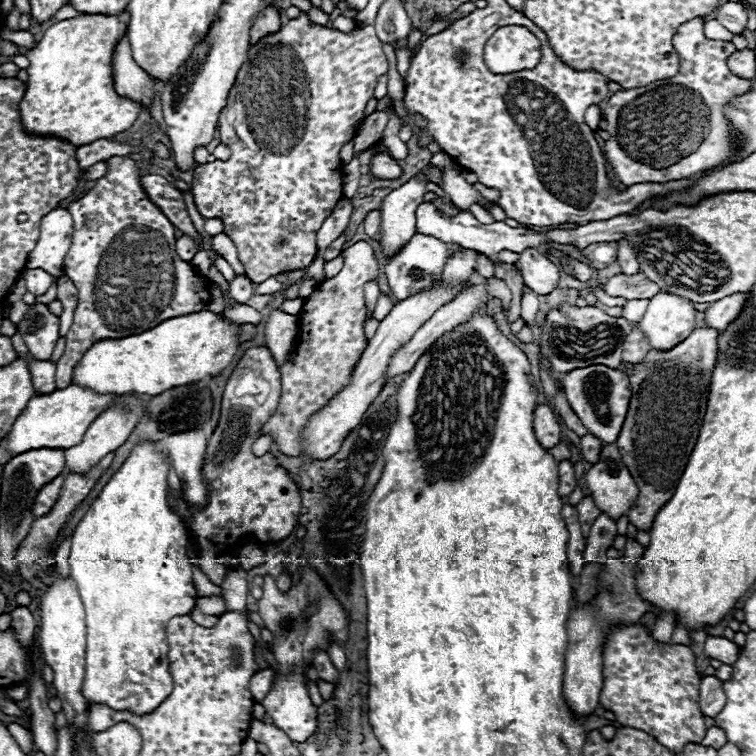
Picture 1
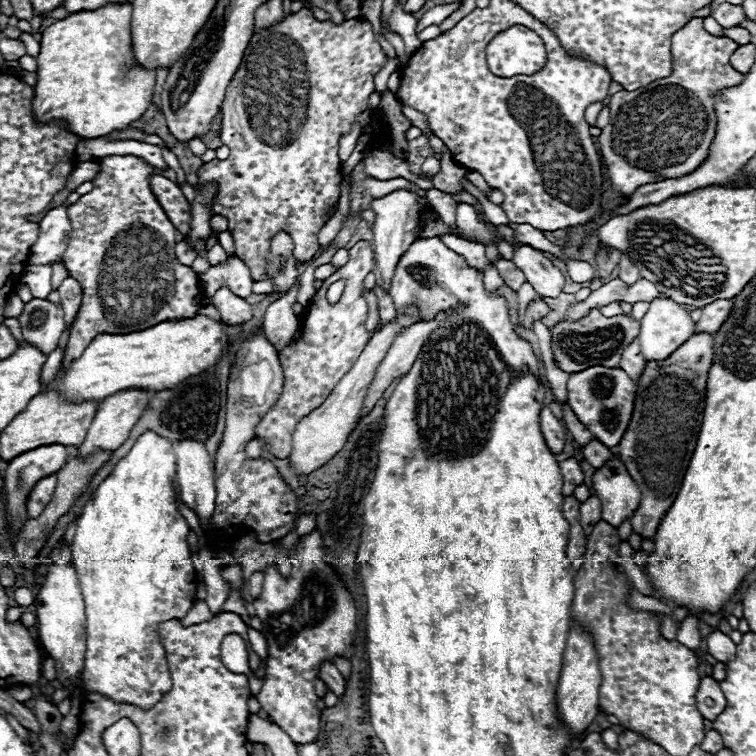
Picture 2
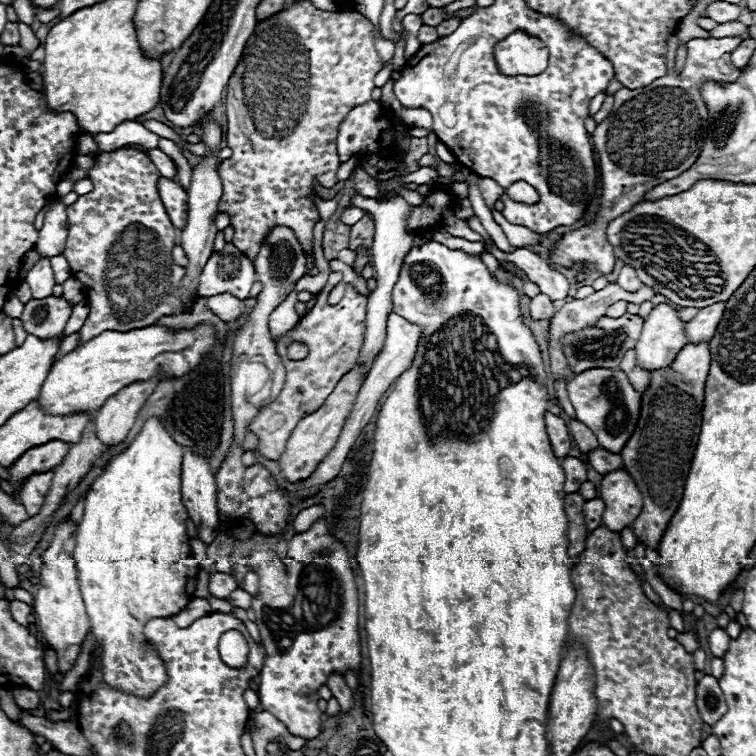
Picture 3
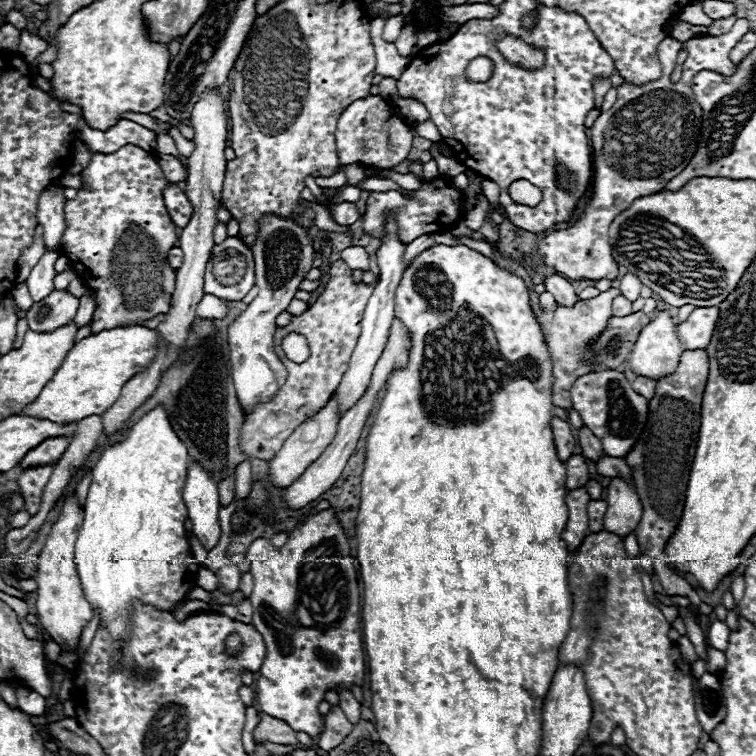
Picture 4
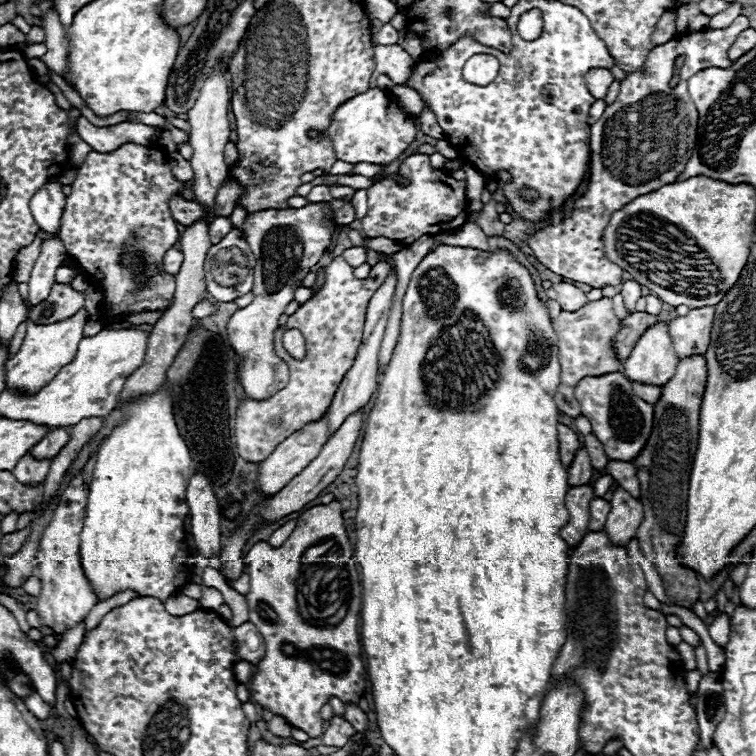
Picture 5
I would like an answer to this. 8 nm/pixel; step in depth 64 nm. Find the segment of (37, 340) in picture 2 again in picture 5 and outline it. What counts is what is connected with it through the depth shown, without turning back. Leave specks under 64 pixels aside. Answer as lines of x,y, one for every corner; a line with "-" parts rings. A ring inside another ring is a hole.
54,284
48,300
36,304
28,320
34,324
54,324
56,320
66,320
74,316
84,306
84,294
72,290
70,284

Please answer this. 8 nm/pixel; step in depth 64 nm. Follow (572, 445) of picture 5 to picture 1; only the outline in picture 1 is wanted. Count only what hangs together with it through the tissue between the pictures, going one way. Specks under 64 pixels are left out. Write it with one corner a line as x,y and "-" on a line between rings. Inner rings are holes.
538,404
534,408
534,434
536,434
536,440
544,448
558,446
558,442
560,442
558,420
556,420
552,408
546,404

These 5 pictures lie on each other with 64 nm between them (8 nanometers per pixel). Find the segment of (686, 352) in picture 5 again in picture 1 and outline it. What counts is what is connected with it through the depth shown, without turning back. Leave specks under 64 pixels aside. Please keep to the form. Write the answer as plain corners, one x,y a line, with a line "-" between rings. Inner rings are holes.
736,292
732,296
726,296
718,302
714,302
704,314
706,314
706,324
708,328
716,328
716,330
724,330
728,328
728,324
732,324
732,320
736,320
736,316
740,316
740,308
744,308
748,300
748,294
744,292

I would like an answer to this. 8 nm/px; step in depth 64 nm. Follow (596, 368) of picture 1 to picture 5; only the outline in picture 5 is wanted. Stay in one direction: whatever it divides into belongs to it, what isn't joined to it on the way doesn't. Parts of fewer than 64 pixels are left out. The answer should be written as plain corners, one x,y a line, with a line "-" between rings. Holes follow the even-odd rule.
610,372
608,376
586,376
576,386
576,400
580,400
580,408
590,420
594,436
604,444
604,452
610,460
630,462
638,456
650,436
654,408
634,394
630,380
622,372

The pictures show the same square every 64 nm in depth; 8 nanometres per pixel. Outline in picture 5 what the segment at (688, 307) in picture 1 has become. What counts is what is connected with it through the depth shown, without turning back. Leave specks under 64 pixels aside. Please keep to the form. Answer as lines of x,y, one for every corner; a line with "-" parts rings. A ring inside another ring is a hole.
662,320
640,336
636,348
624,362
624,376
636,382
662,386
674,376
678,362
680,358
674,352
668,322

